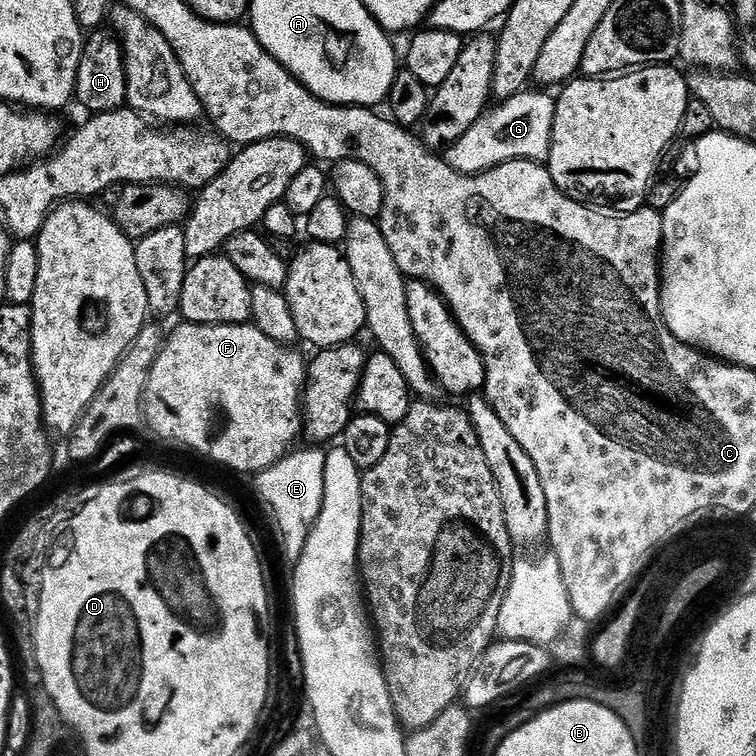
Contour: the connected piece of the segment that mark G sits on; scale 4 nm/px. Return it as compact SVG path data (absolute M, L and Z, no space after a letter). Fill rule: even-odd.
M548 90L532 91L519 92L514 94L514 98L489 107L483 118L474 122L474 126L470 126L470 130L466 130L466 134L447 149L446 159L450 167L460 173L476 175L508 161L547 161L552 145L556 96Z

